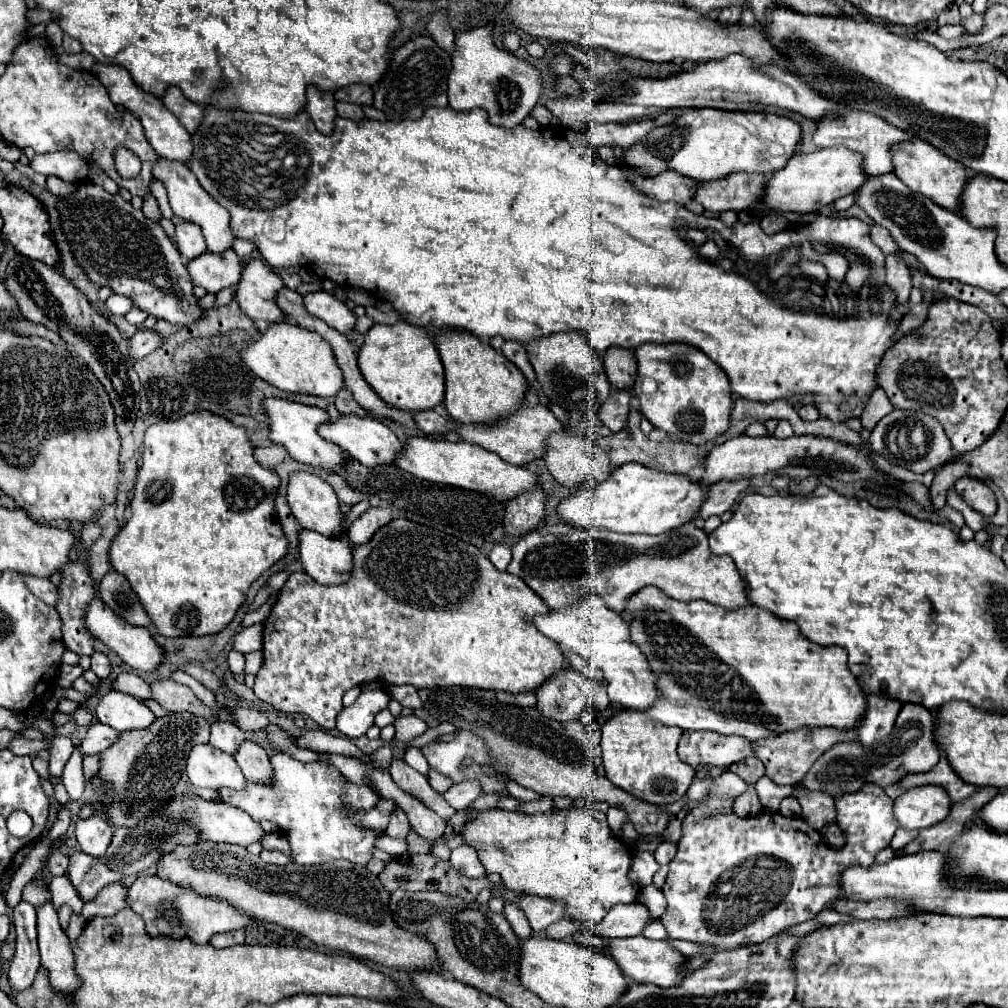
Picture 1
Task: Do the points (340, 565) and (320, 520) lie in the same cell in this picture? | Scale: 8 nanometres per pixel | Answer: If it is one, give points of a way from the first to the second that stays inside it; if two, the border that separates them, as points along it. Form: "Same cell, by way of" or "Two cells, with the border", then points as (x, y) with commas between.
Two cells, with the border (301, 529), (313, 530), (319, 532), (320, 534), (323, 534), (324, 536), (329, 537), (338, 537), (339, 535), (342, 535)

